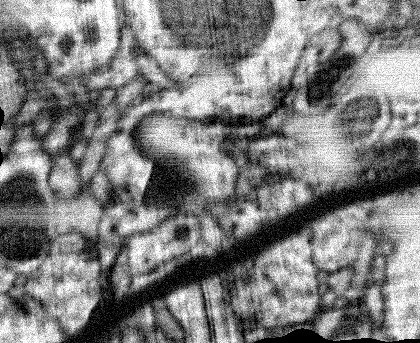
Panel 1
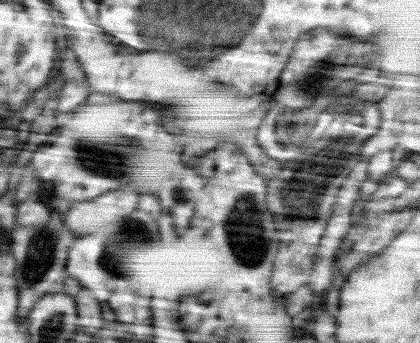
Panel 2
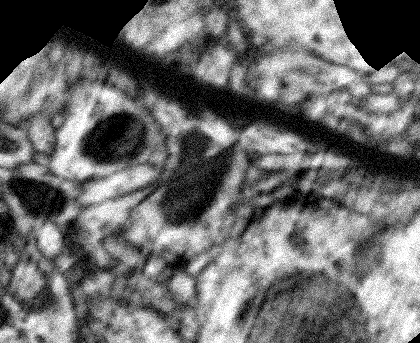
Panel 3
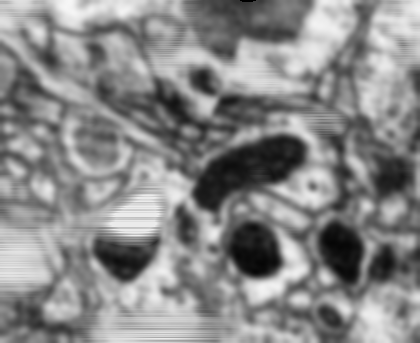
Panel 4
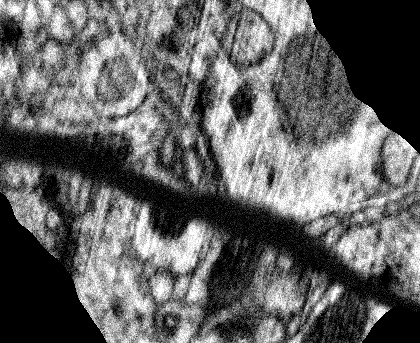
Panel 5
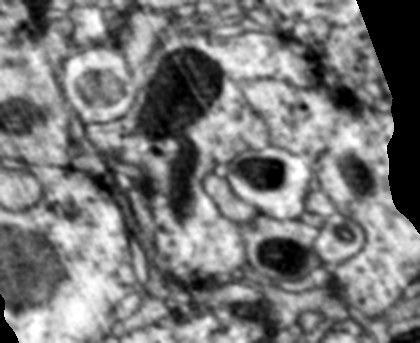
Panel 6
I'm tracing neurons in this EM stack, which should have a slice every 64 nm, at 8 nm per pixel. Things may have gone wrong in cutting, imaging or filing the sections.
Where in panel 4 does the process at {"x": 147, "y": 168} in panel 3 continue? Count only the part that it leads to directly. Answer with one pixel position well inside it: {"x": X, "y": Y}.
{"x": 301, "y": 221}

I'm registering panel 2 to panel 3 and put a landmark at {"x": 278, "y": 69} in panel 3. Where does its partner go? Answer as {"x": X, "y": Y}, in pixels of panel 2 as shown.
{"x": 359, "y": 260}

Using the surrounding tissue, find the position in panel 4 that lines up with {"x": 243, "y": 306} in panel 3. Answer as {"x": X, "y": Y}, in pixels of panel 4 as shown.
{"x": 296, "y": 42}

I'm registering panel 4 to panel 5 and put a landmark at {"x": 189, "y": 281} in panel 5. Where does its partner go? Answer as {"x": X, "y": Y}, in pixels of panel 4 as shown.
{"x": 311, "y": 273}

